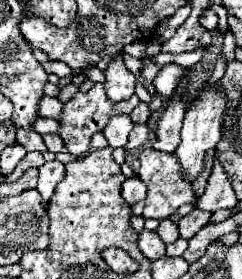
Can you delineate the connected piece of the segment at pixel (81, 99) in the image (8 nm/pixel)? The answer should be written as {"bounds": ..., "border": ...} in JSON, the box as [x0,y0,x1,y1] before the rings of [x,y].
{"bounds":[58,84,138,156],"border":[[[94,84],[94,88],[86,94],[78,92],[72,100],[68,100],[64,104],[64,110],[62,110],[62,116],[58,118],[58,124],[60,124],[60,130],[58,130],[58,136],[62,138],[66,150],[74,156],[84,156],[88,150],[90,150],[90,138],[96,134],[96,132],[102,132],[104,126],[108,124],[110,116],[112,114],[130,114],[132,108],[138,106],[138,96],[132,96],[130,100],[124,100],[124,102],[112,102],[110,98],[106,98],[106,92],[104,92],[104,84]]]}

